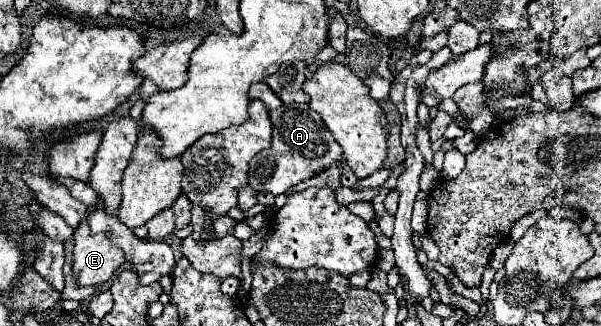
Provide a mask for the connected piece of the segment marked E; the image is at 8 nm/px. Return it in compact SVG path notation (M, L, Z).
M82 224L74 230L72 276L78 286L104 284L124 264L124 252L110 246L104 234L90 234Z

